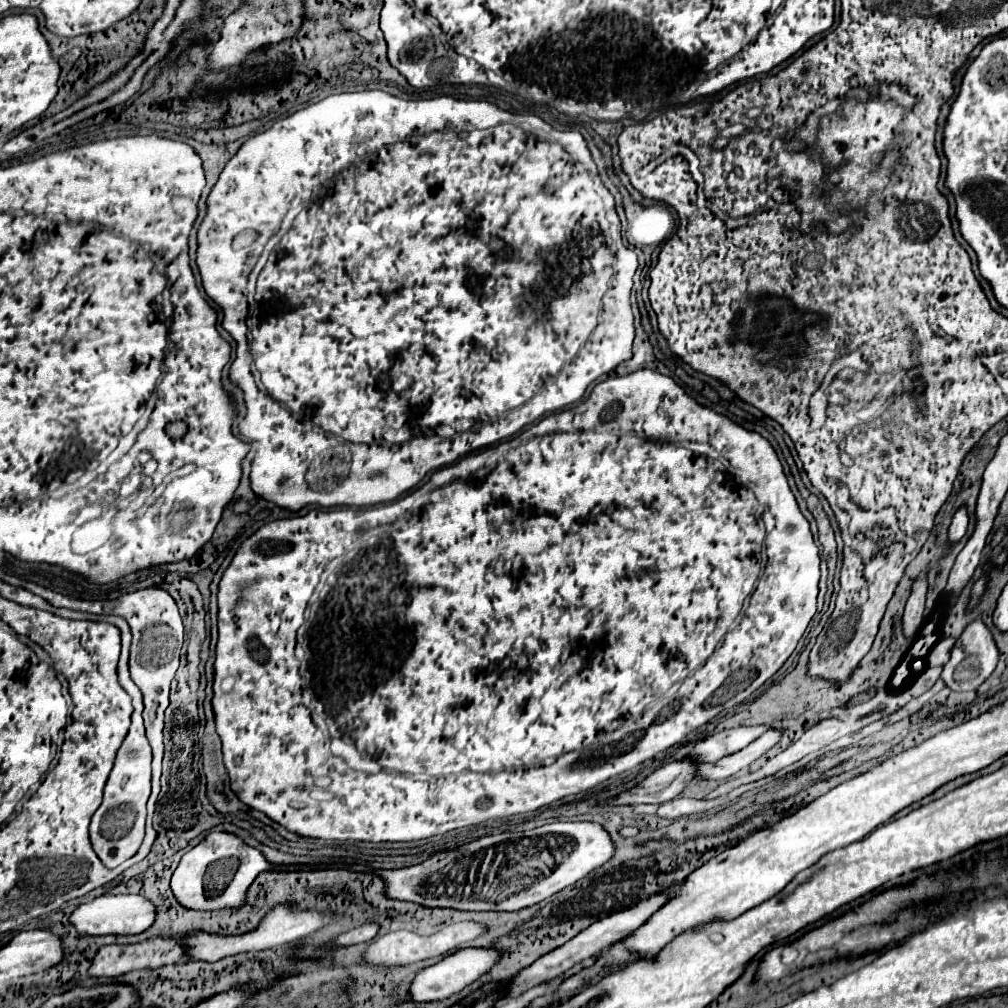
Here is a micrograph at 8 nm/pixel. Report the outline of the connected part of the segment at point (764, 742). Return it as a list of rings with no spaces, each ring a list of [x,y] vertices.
[[[769,729],[765,731],[759,739],[755,739],[753,743],[749,743],[745,749],[731,753],[715,763],[703,763],[697,771],[695,779],[717,779],[717,781],[725,781],[733,775],[737,775],[741,769],[749,767],[755,759],[759,759],[761,755],[765,755],[773,745],[777,745],[783,737],[785,729]]]

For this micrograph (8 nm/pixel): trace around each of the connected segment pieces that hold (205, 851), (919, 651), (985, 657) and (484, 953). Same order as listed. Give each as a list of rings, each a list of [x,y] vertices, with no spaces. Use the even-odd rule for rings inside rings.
[[[211,831],[205,839],[189,849],[171,877],[171,889],[177,901],[189,909],[221,909],[221,907],[241,907],[249,885],[261,871],[273,867],[265,855],[247,845],[239,835],[227,831]]]
[[[934,633],[931,636],[919,636],[913,643],[909,653],[914,659],[924,659],[928,655],[930,649],[940,639],[939,633]],[[927,646],[927,648],[924,648]]]
[[[975,619],[963,629],[961,637],[957,639],[957,643],[951,651],[951,659],[943,667],[941,677],[945,679],[947,687],[951,687],[955,691],[973,691],[993,673],[997,661],[999,661],[999,651],[997,651],[997,645],[995,645],[995,639],[993,639],[989,627],[981,619]]]
[[[465,947],[465,949],[457,949],[449,955],[445,955],[439,963],[423,969],[417,973],[417,977],[413,979],[409,993],[411,999],[417,1003],[427,1003],[427,1001],[441,1001],[447,999],[455,993],[459,993],[461,989],[465,989],[467,985],[471,985],[473,981],[477,981],[481,975],[489,973],[491,967],[495,963],[499,963],[501,959],[501,951],[497,947]]]

